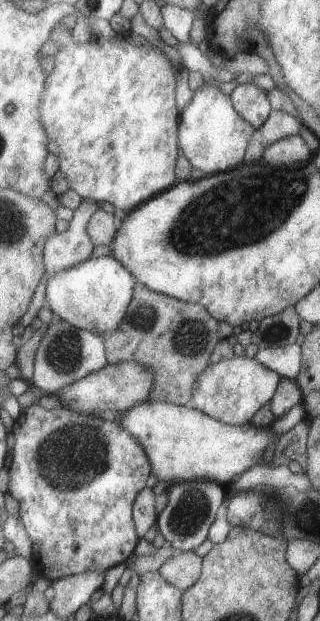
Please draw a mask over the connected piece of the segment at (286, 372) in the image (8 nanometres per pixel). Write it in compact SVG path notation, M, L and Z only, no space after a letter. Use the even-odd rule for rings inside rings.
M292 347L292 349L259 349L255 358L264 367L275 371L281 378L291 380L298 377L302 365L300 349L296 349L296 347Z

